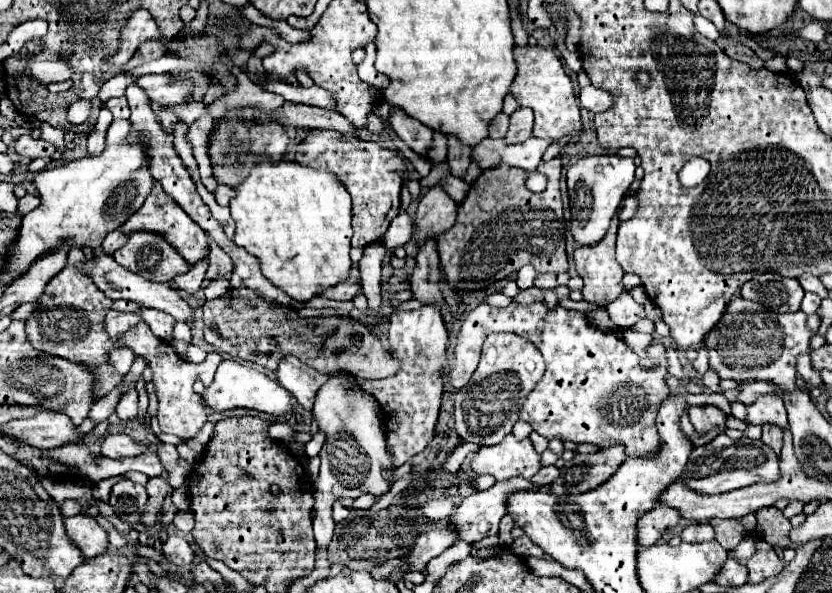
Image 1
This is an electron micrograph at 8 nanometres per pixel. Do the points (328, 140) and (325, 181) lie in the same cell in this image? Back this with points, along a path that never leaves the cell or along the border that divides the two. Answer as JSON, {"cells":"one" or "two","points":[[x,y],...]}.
{"cells":"two","points":[[296,161],[304,166],[330,170],[332,173],[336,173],[340,183],[345,185],[352,200],[352,247]]}

